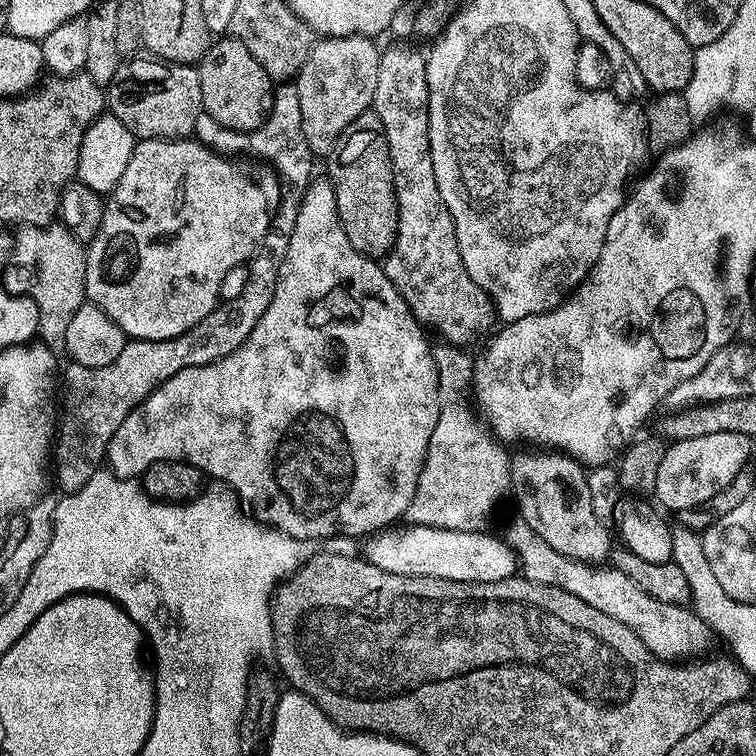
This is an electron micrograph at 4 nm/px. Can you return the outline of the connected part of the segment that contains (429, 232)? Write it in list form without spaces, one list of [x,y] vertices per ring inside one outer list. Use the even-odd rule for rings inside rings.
[[[392,44],[380,53],[378,90],[374,90],[372,108],[378,118],[382,118],[382,130],[386,134],[390,150],[392,177],[398,202],[398,234],[394,246],[387,256],[383,257],[382,267],[421,324],[430,328],[432,326],[447,343],[468,346],[472,336],[482,335],[491,326],[492,320],[497,319],[497,315],[486,290],[482,290],[482,286],[478,286],[478,282],[470,278],[466,266],[462,264],[452,215],[446,202],[442,202],[442,194],[438,194],[438,182],[434,178],[434,158],[430,150],[427,65],[425,53],[411,48],[408,44]]]

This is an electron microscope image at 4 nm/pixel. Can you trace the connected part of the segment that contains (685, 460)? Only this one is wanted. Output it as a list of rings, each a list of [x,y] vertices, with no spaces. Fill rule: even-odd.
[[[702,434],[702,438],[677,440],[664,452],[662,466],[658,468],[658,482],[654,493],[673,513],[698,507],[724,490],[738,473],[746,468],[752,456],[753,437],[746,434]]]

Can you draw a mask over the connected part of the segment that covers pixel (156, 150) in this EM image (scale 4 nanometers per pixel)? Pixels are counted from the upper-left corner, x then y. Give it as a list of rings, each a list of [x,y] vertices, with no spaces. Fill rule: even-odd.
[[[177,138],[174,140],[140,140],[137,143],[134,154],[130,158],[130,166],[126,166],[125,172],[122,174],[122,178],[116,183],[116,187],[112,189],[111,192],[107,193],[106,203],[104,206],[104,213],[102,214],[101,224],[97,228],[97,232],[94,234],[92,240],[86,244],[86,290],[84,291],[85,297],[91,303],[94,303],[103,310],[108,317],[114,321],[118,327],[124,331],[125,337],[134,340],[169,340],[174,338],[178,334],[182,334],[186,330],[193,328],[202,318],[206,318],[206,314],[210,314],[216,309],[218,301],[221,299],[220,287],[224,284],[224,279],[239,266],[240,263],[251,261],[254,253],[257,251],[258,245],[263,241],[264,236],[270,230],[270,225],[272,223],[272,212],[270,211],[270,204],[268,208],[268,196],[251,180],[248,176],[243,176],[238,169],[235,168],[233,161],[227,156],[222,156],[220,153],[213,150],[213,148],[207,148],[205,144],[200,143],[199,140],[195,138]]]

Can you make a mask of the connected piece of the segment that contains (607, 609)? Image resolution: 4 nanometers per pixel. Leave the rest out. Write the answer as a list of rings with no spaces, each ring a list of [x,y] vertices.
[[[513,520],[513,524],[508,528],[506,542],[515,552],[519,571],[525,580],[561,588],[566,590],[566,594],[574,594],[574,598],[582,598],[586,606],[594,606],[594,610],[610,614],[610,618],[634,630],[634,634],[638,634],[645,646],[660,660],[684,662],[709,651],[707,648],[711,646],[712,640],[714,641],[714,633],[691,607],[658,602],[658,598],[646,594],[646,590],[642,590],[642,586],[638,586],[634,578],[626,578],[626,574],[622,574],[622,570],[615,566],[597,566],[575,560],[554,550],[554,546],[550,546],[546,538],[530,530],[525,520]]]

